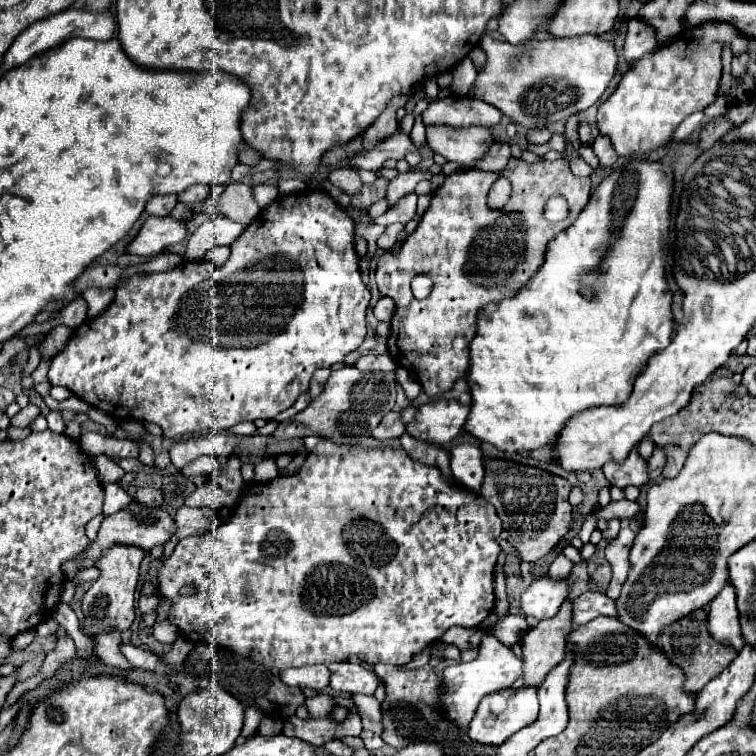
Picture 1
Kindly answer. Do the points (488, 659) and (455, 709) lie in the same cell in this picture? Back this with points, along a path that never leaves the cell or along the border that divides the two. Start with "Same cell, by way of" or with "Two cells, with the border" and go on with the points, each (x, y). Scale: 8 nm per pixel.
Same cell, by way of (471, 685)

